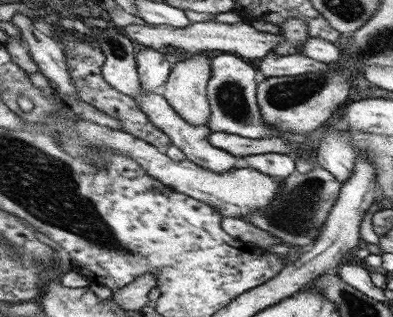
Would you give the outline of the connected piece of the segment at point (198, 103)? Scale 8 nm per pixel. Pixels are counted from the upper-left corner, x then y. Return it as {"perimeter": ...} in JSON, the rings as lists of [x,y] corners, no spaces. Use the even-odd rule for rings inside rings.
{"perimeter":[[[204,52],[193,54],[174,64],[159,92],[185,123],[206,126],[210,113],[206,96],[209,77],[208,57]]]}

